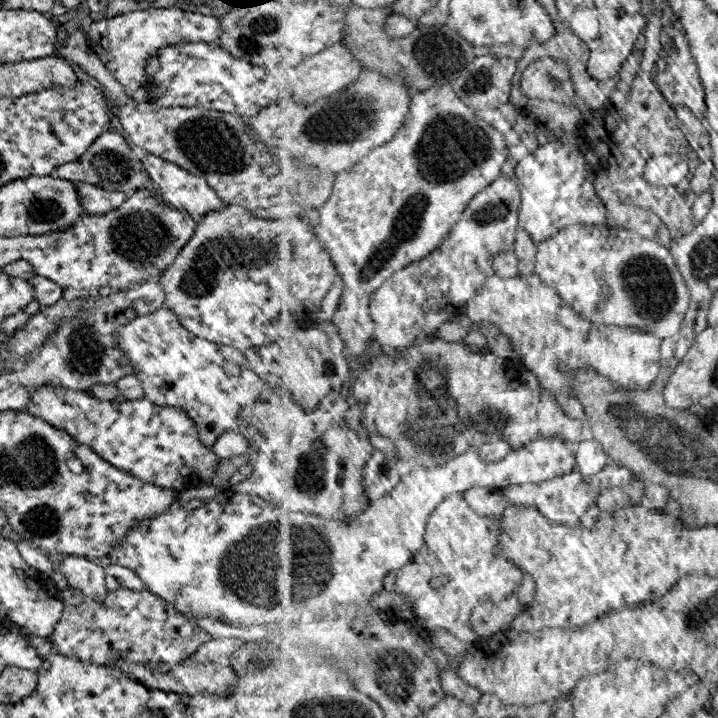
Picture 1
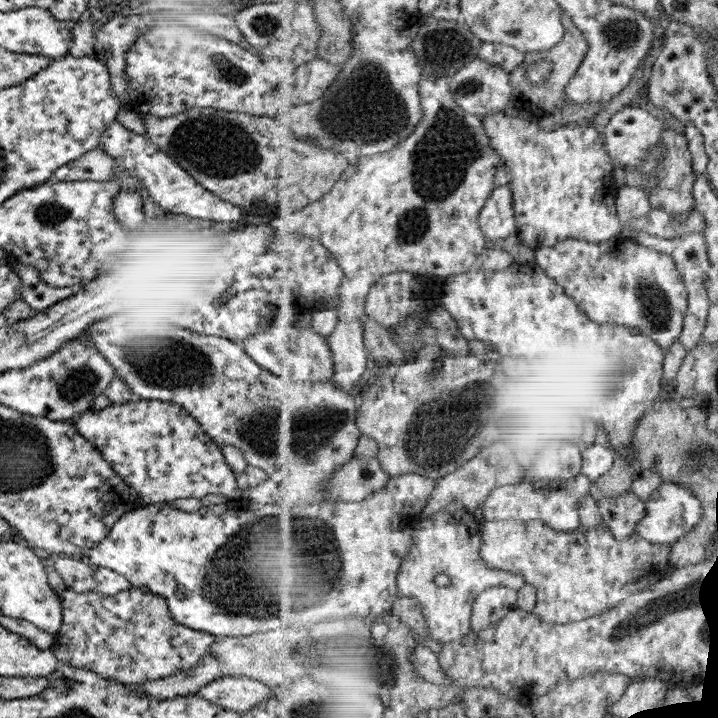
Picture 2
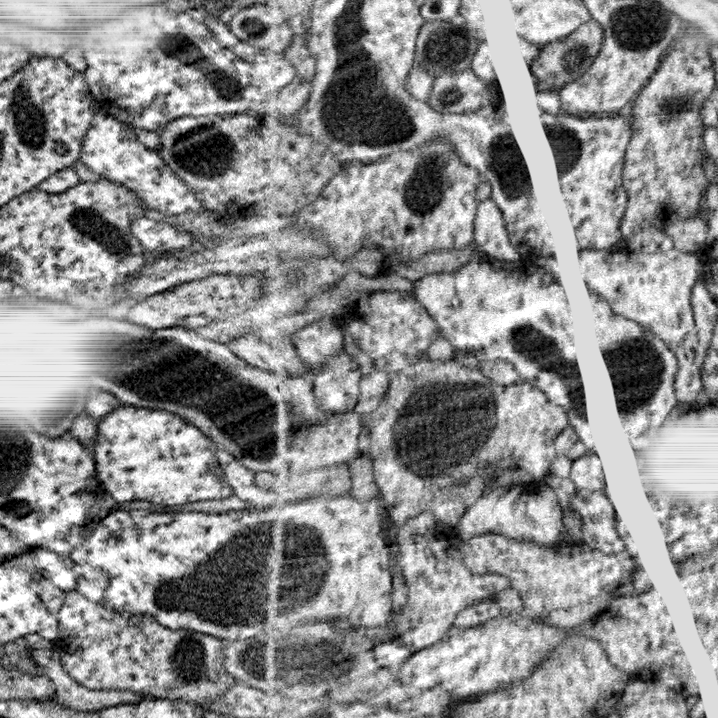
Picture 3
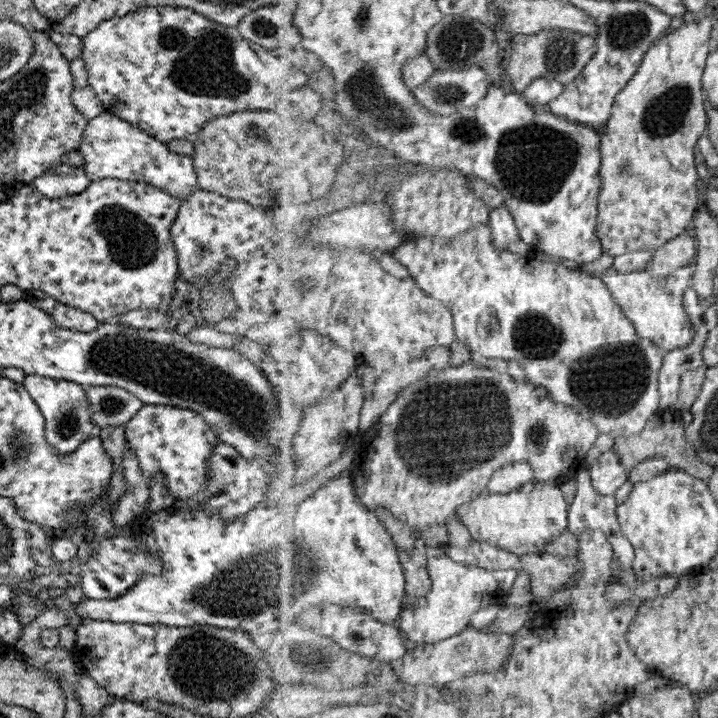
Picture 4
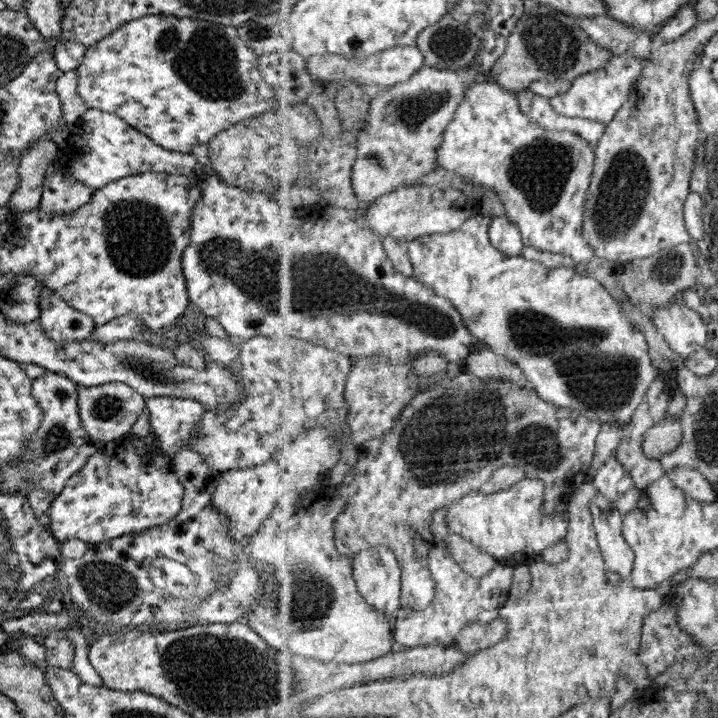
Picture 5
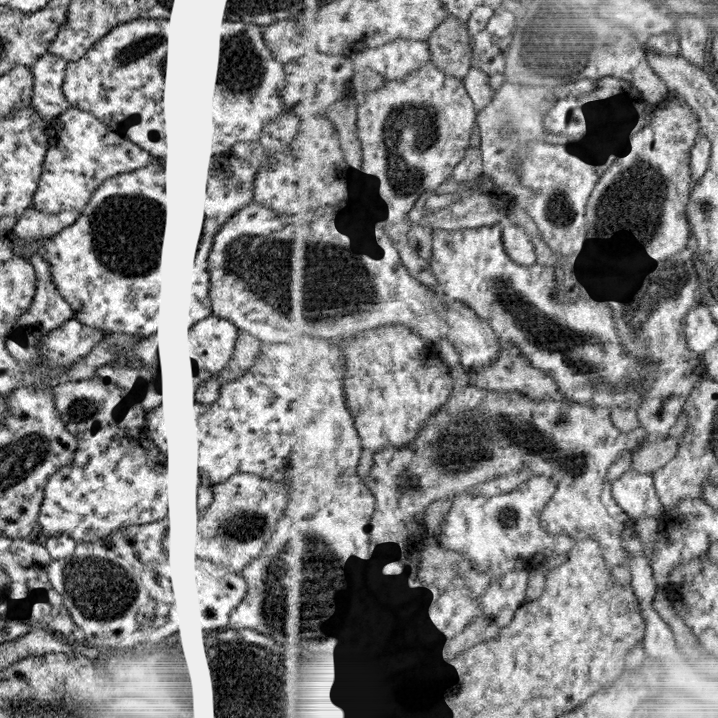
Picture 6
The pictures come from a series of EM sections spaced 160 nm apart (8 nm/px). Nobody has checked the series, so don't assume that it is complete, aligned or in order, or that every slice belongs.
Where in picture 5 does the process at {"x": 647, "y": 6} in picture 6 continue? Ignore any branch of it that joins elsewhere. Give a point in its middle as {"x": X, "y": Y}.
{"x": 575, "y": 0}

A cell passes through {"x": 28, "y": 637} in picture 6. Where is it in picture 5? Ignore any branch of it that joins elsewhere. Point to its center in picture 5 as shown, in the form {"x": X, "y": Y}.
{"x": 81, "y": 667}

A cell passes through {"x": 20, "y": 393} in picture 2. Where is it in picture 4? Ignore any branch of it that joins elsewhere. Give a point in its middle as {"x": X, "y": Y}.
{"x": 63, "y": 404}

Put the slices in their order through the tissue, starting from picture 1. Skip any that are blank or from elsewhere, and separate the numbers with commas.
1, 2, 3, 4, 5, 6

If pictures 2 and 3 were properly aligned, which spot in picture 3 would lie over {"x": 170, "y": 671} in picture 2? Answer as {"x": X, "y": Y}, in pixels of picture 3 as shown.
{"x": 160, "y": 674}

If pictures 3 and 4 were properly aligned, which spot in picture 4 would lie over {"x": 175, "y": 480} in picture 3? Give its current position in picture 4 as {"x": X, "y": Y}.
{"x": 184, "y": 477}

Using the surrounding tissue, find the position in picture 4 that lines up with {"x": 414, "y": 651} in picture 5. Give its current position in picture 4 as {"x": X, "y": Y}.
{"x": 414, "y": 651}

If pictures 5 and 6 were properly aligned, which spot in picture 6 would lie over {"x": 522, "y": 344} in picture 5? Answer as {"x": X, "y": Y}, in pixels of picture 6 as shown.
{"x": 532, "y": 344}

